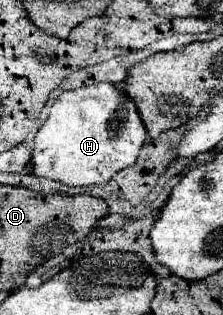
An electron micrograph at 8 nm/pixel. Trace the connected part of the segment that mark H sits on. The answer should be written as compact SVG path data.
M100 82L92 86L82 86L76 90L62 92L50 108L50 116L36 132L32 146L32 174L58 180L66 186L90 186L90 184L108 184L118 170L132 166L138 158L140 148L144 146L148 134L142 126L134 102L116 90L110 82Z

